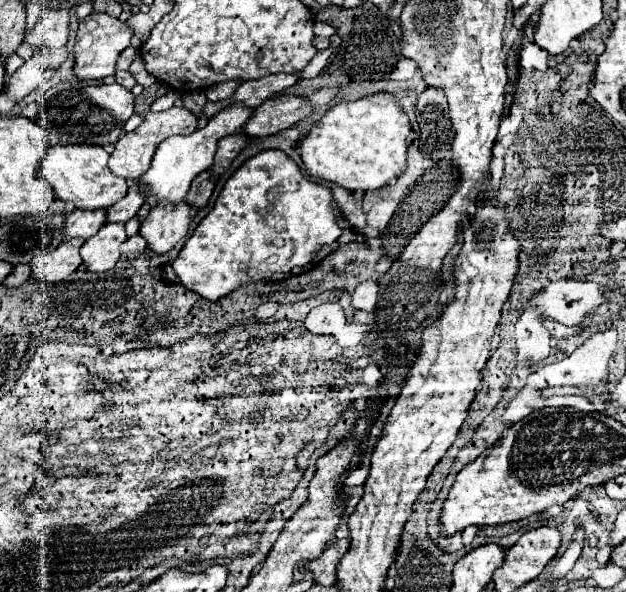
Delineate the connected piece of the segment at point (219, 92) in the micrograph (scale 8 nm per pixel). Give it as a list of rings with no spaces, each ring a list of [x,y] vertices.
[[[223,82],[223,84],[215,84],[215,86],[211,86],[211,88],[205,92],[205,96],[207,96],[209,102],[225,100],[225,98],[229,98],[229,96],[235,92],[235,88],[237,88],[239,84],[241,84],[241,82]]]

